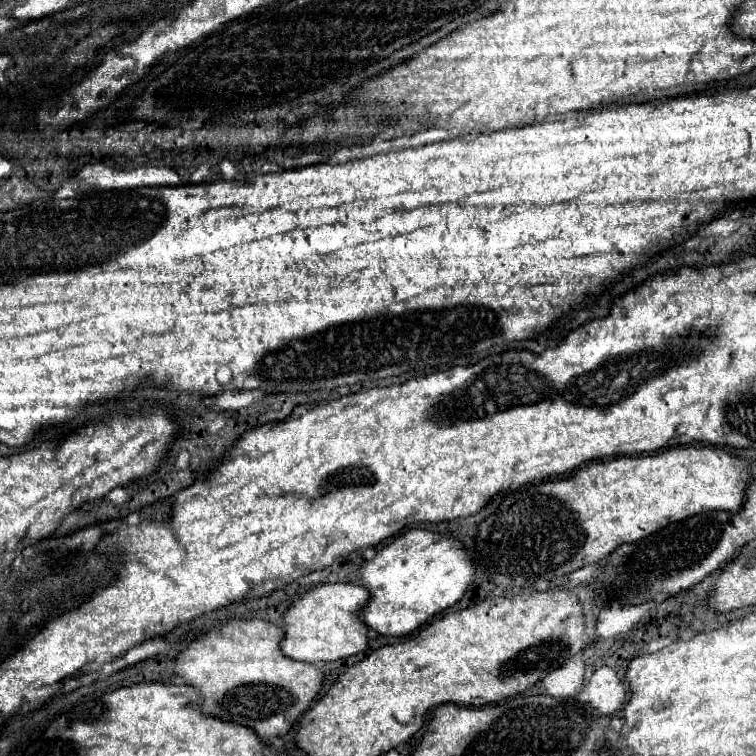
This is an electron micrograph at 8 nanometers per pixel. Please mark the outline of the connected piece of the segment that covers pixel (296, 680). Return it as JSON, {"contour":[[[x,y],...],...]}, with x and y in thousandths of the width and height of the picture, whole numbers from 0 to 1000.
{"contour":[[[308,819],[292,827],[292,832],[276,832],[271,840],[247,851],[247,856],[229,872],[231,893],[242,896],[247,906],[258,909],[266,917],[266,943],[329,962],[337,967],[343,978],[356,978],[372,970],[380,970],[396,951],[398,943],[406,940],[411,927],[425,911],[427,890],[409,877],[385,874],[369,858],[369,848],[374,837],[356,821],[348,819]]]}

